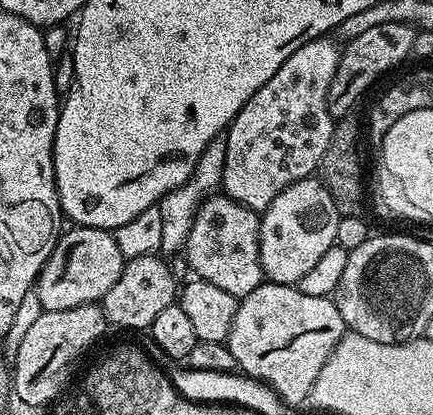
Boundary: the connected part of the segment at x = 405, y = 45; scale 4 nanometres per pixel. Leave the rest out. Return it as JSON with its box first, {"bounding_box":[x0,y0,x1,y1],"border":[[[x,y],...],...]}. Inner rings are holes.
{"bounding_box":[327,23,417,119],"border":[[[381,23],[377,27],[369,27],[369,31],[361,31],[361,35],[350,38],[342,46],[339,55],[337,75],[329,87],[327,96],[327,110],[332,118],[340,119],[352,112],[358,103],[359,96],[374,83],[378,77],[386,75],[390,69],[395,69],[406,57],[412,56],[411,48],[417,32],[416,26],[411,23]]]}

